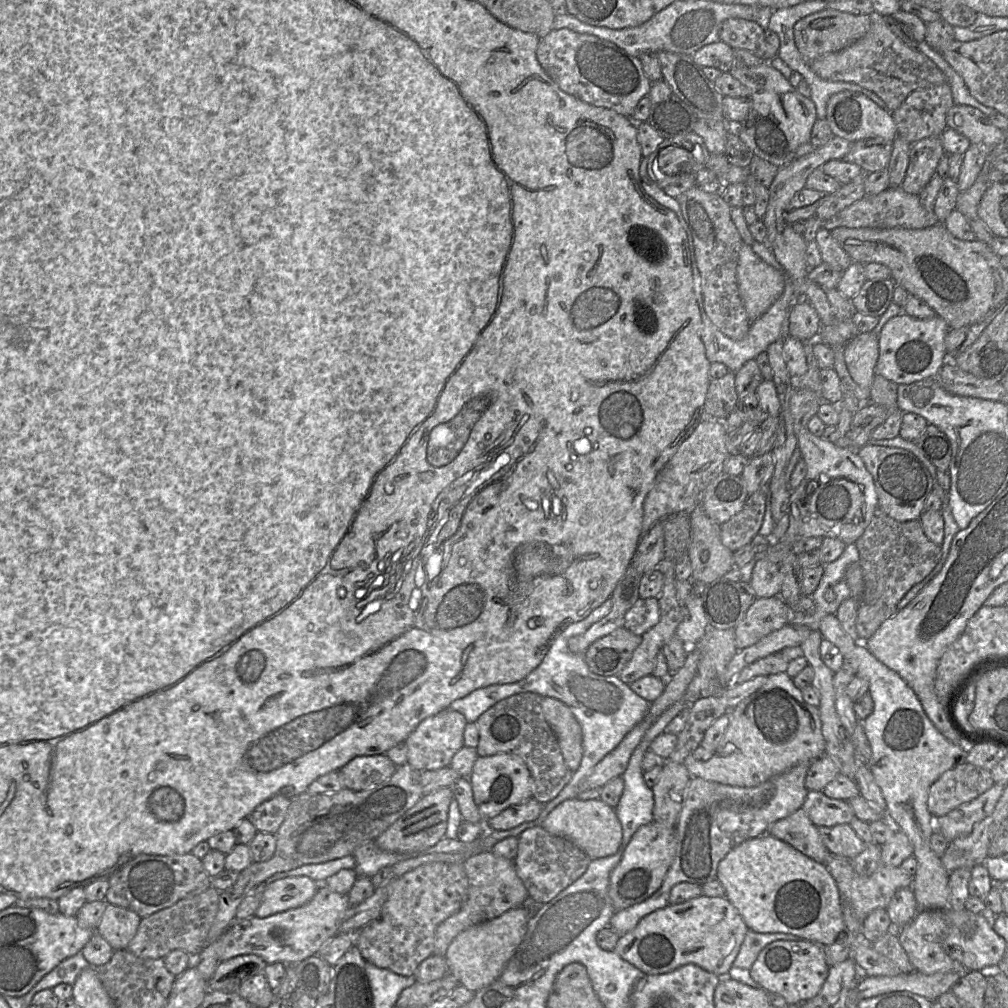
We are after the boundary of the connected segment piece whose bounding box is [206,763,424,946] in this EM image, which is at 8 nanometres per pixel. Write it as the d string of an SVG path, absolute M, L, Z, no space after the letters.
M406 763L397 766L385 782L365 790L343 788L331 793L305 792L292 798L285 819L275 833L276 849L272 858L264 862L253 862L240 872L233 886L220 892L218 912L208 932L206 946L218 940L237 920L238 906L255 887L279 872L352 855L359 845L381 835L423 795L420 770Z

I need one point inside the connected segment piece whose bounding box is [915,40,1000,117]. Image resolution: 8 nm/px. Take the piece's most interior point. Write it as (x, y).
(961, 96)

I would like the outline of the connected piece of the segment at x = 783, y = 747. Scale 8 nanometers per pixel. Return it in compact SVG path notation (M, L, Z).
M785 672L769 675L763 686L728 713L729 725L712 757L705 762L697 761L689 755L685 758L683 764L691 777L735 787L755 787L801 763L812 762L825 754L819 709L804 701L801 689L793 684L792 678Z

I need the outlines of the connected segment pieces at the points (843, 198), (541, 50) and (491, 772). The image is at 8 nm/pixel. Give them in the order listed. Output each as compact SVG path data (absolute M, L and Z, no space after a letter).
M864 172L851 182L841 185L834 193L829 194L826 201L817 208L814 216L826 221L844 208L865 197L865 178L867 174Z
M567 28L552 29L539 40L536 57L544 71L567 94L596 107L614 110L630 117L641 98L648 95L651 82L645 75L640 58L629 55L615 44L589 34L581 34Z
M514 754L478 756L468 776L473 799L484 819L490 819L509 806L520 804L533 796L533 779L523 762Z

